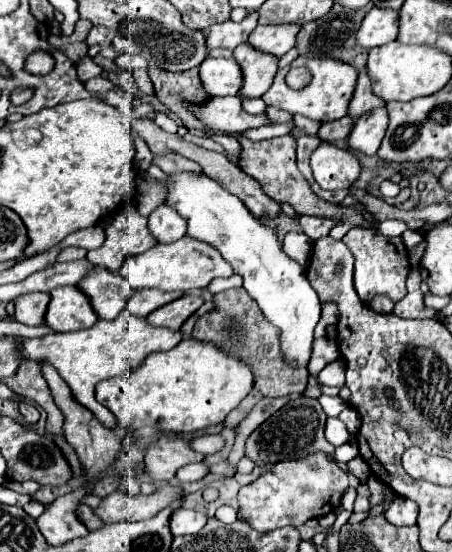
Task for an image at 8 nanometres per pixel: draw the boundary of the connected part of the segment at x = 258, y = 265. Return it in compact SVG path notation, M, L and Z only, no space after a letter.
M151 165L147 173L167 183L167 203L187 221L187 235L213 245L223 259L243 277L243 287L257 301L265 317L281 329L281 351L293 367L307 367L311 357L313 329L321 317L321 301L315 289L307 281L307 271L295 263L277 239L277 231L267 223L253 217L247 207L231 193L227 193L217 181L207 175L177 173L167 177L157 165Z

